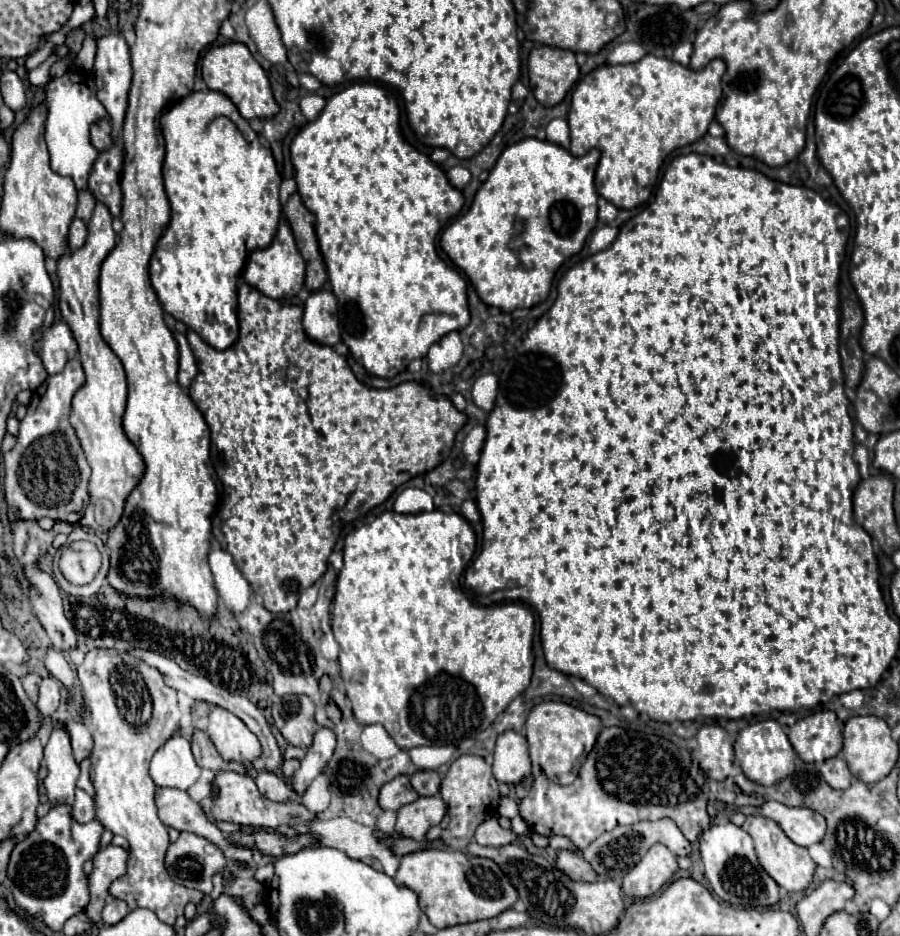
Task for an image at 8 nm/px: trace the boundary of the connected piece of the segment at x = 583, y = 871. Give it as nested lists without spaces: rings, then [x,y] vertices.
[[[558,851],[556,867],[574,881],[596,881],[596,873],[592,871],[590,863],[572,851]]]

